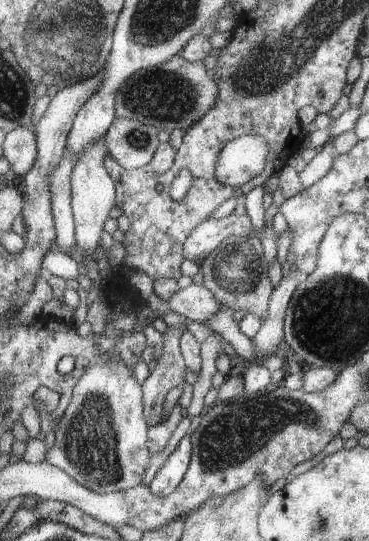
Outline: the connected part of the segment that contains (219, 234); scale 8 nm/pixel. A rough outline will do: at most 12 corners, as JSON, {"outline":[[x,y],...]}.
{"outline":[[245,215],[209,219],[187,238],[188,260],[203,262],[226,238],[253,236]]}

